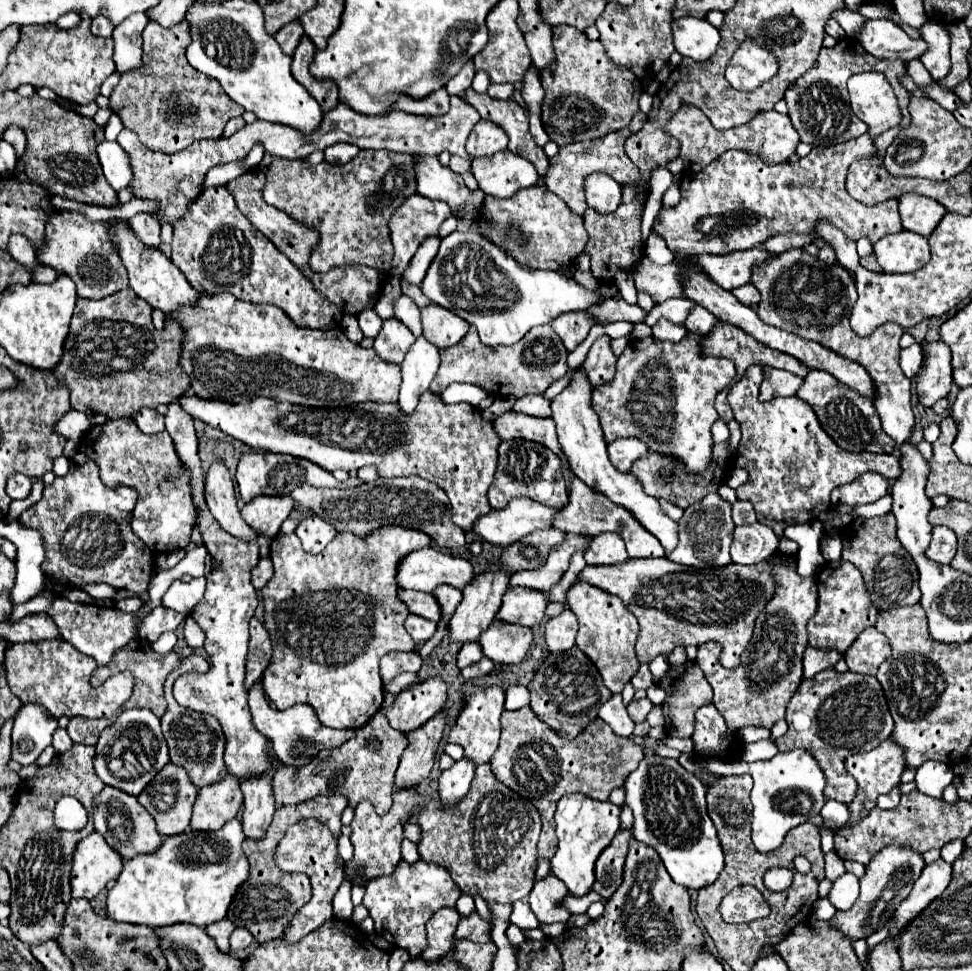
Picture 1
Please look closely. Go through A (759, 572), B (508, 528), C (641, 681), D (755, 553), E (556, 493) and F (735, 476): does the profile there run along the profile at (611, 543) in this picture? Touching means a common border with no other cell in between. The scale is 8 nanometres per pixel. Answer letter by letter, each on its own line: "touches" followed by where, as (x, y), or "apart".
A: touches (608, 565)
B: apart
C: apart
D: apart
E: apart
F: apart

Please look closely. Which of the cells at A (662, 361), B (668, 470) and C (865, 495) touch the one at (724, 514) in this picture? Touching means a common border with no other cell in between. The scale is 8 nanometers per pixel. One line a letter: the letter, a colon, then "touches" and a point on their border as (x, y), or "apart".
A: apart
B: touches (700, 499)
C: apart

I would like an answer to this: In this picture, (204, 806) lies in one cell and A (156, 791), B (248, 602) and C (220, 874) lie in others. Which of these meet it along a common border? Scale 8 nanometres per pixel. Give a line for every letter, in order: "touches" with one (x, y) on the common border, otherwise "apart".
A: touches (192, 808)
B: touches (234, 775)
C: touches (212, 830)

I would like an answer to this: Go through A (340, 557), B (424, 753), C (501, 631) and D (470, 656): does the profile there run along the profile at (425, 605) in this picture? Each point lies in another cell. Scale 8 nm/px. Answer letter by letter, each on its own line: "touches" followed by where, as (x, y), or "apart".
A: touches (403, 601)
B: apart
C: apart
D: apart

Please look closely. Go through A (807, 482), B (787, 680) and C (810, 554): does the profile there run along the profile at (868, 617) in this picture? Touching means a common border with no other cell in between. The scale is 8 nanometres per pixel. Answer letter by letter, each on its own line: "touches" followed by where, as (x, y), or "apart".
A: apart
B: touches (814, 612)
C: touches (820, 568)

